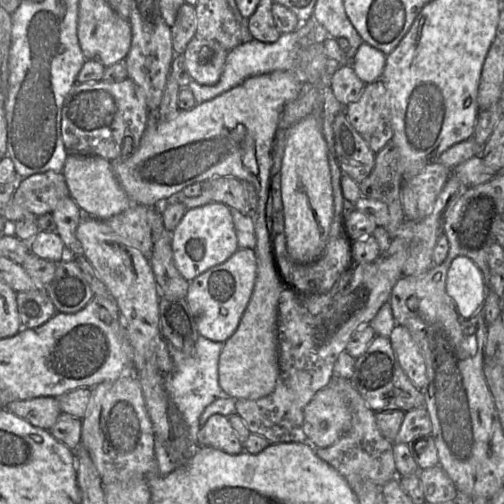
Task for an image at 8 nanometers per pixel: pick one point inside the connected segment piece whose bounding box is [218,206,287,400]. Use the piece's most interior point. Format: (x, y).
(248, 368)

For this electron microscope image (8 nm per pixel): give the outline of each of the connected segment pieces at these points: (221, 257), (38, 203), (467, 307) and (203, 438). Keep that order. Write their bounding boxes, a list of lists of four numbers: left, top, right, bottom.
[[171,202,239,281],[12,171,70,216],[446,256,486,319],[197,414,244,454]]

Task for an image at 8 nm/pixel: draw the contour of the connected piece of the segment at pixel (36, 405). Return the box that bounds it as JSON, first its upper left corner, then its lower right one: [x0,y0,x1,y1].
[4,397,61,431]

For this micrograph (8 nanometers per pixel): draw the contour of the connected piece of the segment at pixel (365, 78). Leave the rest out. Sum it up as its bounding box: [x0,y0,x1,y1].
[352,43,386,84]

